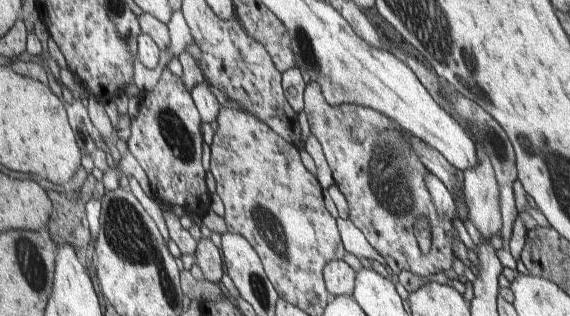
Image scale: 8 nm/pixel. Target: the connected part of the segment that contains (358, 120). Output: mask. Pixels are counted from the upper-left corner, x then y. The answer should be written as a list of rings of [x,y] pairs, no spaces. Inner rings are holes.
[[[310,82],[304,93],[304,111],[311,133],[320,141],[326,159],[333,171],[334,181],[346,196],[351,209],[350,219],[366,235],[368,242],[386,259],[393,276],[407,270],[422,277],[430,277],[441,271],[454,269],[458,259],[456,255],[456,237],[466,240],[459,221],[438,215],[430,191],[426,187],[426,175],[429,169],[423,164],[418,152],[412,147],[409,139],[404,139],[404,129],[392,121],[388,115],[368,107],[354,104],[332,106],[326,99],[320,83]],[[417,218],[427,218],[432,225],[432,249],[424,253],[416,239]]]

